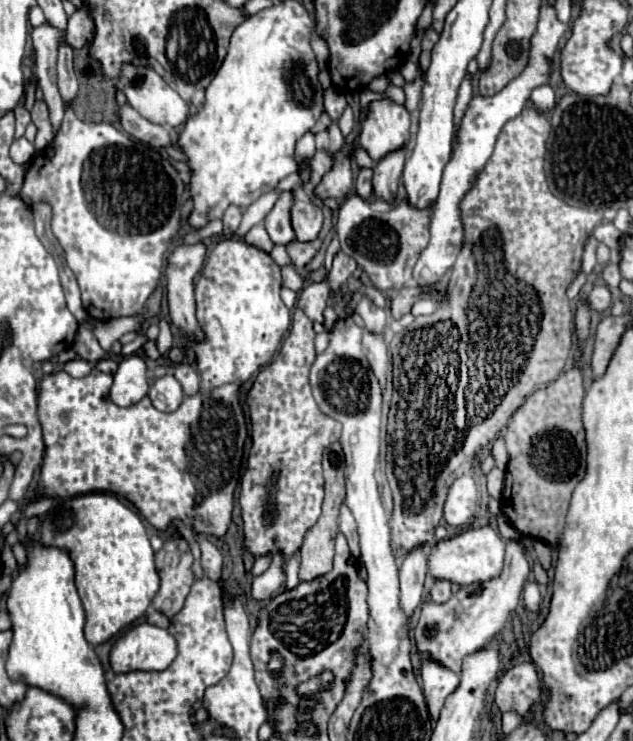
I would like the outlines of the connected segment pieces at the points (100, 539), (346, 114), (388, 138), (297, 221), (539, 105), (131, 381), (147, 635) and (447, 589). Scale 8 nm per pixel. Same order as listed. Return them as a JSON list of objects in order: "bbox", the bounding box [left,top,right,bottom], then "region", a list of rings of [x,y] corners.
[{"bbox":[41,493,159,645],"region":[[[87,493],[61,499],[41,517],[41,541],[65,549],[75,563],[75,585],[87,621],[85,639],[99,645],[143,617],[159,591],[153,549],[141,517],[109,493]]]},{"bbox":[339,107,355,135],"region":[[[347,107],[347,109],[343,111],[341,119],[339,119],[339,129],[341,129],[341,133],[343,133],[343,135],[347,135],[347,133],[353,129],[353,123],[355,123],[353,111],[351,111],[351,107]]]},{"bbox":[359,99,411,163],"region":[[[389,99],[371,103],[369,117],[363,123],[359,145],[377,163],[385,155],[401,149],[411,139],[411,119],[403,105]]]},{"bbox":[291,199,323,241],"region":[[[295,199],[291,207],[291,225],[297,241],[313,241],[323,225],[321,207],[305,199]]]},{"bbox":[529,85,555,113],"region":[[[549,85],[535,87],[531,91],[531,97],[529,99],[531,99],[533,107],[537,111],[541,111],[541,113],[547,113],[547,111],[551,111],[555,107],[555,93],[553,93],[553,89]]]},{"bbox":[109,355,147,407],"region":[[[131,355],[121,359],[109,393],[111,401],[119,407],[129,407],[133,403],[139,403],[147,395],[147,391],[147,367],[143,357]]]},{"bbox":[109,623,177,673],"region":[[[141,623],[113,645],[109,661],[115,673],[163,671],[177,655],[175,637],[161,627]]]},{"bbox":[431,581,451,603],"region":[[[435,581],[431,589],[431,601],[445,603],[451,597],[451,583],[449,581]]]}]

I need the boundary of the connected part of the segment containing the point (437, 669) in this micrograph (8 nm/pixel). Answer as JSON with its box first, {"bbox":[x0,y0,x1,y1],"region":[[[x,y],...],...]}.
{"bbox":[421,653,459,719],"region":[[[421,653],[421,679],[429,713],[433,719],[437,719],[447,695],[451,695],[457,689],[459,675],[433,661],[427,653]]]}

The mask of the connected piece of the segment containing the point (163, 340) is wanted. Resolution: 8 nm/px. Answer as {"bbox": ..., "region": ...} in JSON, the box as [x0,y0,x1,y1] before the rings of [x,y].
{"bbox":[157,319,171,355],"region":[[[165,319],[159,321],[159,337],[157,337],[157,349],[161,355],[167,355],[167,351],[171,349],[171,331],[169,331],[169,323]]]}

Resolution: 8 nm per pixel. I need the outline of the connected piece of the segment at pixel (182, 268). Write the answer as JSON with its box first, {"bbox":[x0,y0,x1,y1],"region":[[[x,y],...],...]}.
{"bbox":[165,243,205,343],"region":[[[195,243],[195,245],[181,245],[177,247],[169,259],[167,259],[167,269],[165,269],[165,279],[167,279],[167,299],[169,299],[169,317],[171,323],[177,325],[191,341],[199,343],[205,339],[197,319],[195,319],[195,295],[193,295],[193,277],[201,271],[205,261],[205,245]]]}

